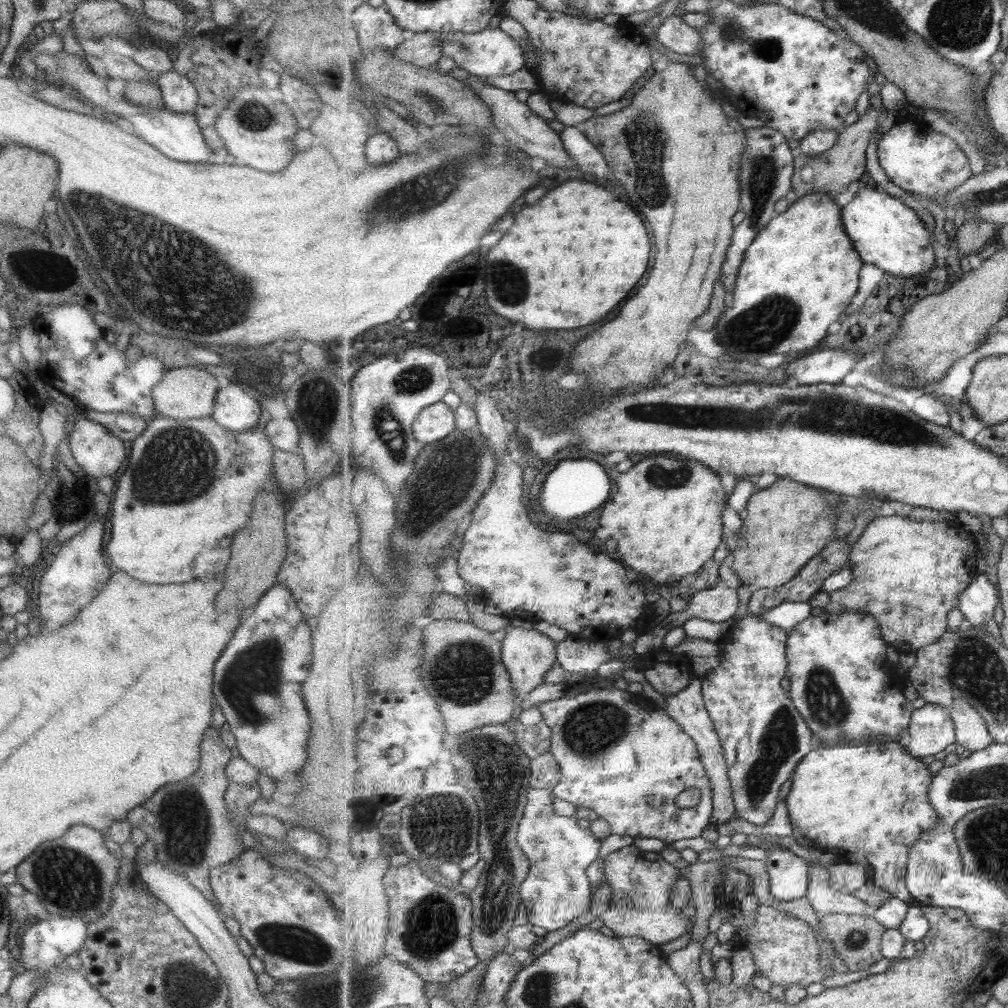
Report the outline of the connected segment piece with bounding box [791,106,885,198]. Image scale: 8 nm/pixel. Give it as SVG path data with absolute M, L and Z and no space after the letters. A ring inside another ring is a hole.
M869 106L866 113L862 114L854 125L843 128L839 140L837 144L833 145L833 148L816 155L804 155L801 151L796 151L794 160L796 171L791 178L793 193L797 194L798 198L805 198L813 192L840 195L841 192L847 192L851 182L859 182L863 178L863 174L867 172L865 154L867 154L869 142L884 117L881 112L871 109Z

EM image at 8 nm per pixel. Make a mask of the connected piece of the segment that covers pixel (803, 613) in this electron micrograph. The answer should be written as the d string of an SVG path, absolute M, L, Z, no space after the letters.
M783 601L775 608L770 608L763 613L761 618L773 626L783 628L790 633L798 624L811 616L811 604L807 602Z

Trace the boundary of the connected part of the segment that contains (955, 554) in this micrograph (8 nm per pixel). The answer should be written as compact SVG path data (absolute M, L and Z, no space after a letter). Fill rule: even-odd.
M897 515L875 517L868 522L867 528L864 529L860 538L852 547L849 568L853 571L854 581L849 586L830 593L830 600L823 609L831 614L851 612L853 610L868 612L880 624L884 639L889 640L889 644L897 648L899 653L913 653L924 646L935 644L949 630L947 628L949 626L949 612L960 606L961 595L964 594L967 587L972 583L976 573L982 569L981 550L979 549L977 539L977 535L968 534L963 527L951 522L918 521Z

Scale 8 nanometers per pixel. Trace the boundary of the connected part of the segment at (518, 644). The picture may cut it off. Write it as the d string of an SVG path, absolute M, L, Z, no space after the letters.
M509 627L502 638L504 643L504 663L510 670L513 688L517 694L517 703L521 704L524 698L545 683L548 672L558 661L558 642L554 642L545 634L526 628Z

